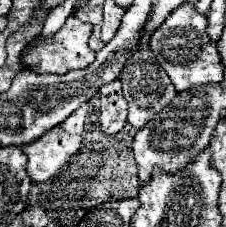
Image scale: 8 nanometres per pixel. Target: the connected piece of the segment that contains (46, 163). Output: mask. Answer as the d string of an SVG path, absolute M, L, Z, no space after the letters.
M82 104L74 114L70 114L64 122L60 122L58 126L54 126L52 130L48 130L44 136L40 136L38 140L26 144L22 150L28 156L28 166L26 172L30 176L32 182L46 182L48 178L52 178L54 174L60 172L60 168L78 154L78 150L82 150L82 146L86 146L86 120L88 114L88 104Z

